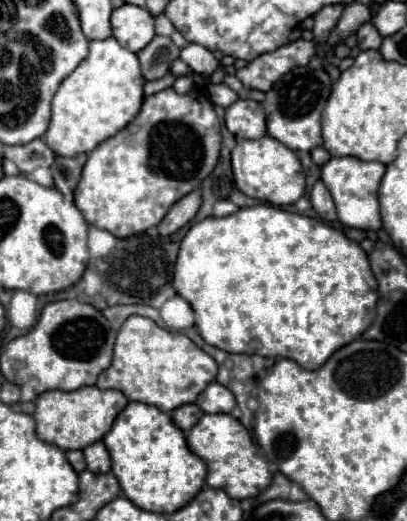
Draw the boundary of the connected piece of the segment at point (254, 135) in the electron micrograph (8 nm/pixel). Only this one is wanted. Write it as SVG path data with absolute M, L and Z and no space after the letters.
M238 99L226 107L226 127L236 139L260 139L266 135L264 107L252 99Z

